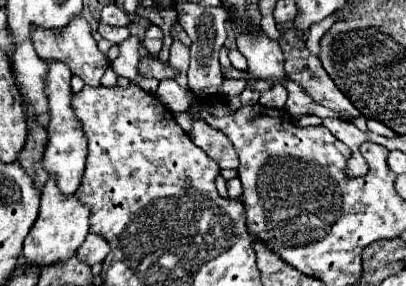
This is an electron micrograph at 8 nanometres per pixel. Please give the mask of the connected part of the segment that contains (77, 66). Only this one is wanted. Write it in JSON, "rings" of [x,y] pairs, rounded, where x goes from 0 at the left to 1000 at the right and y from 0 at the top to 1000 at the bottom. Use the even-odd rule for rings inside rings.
{"rings":[[[204,56],[180,63],[150,119],[131,119],[126,105],[111,105],[111,98],[86,98],[81,105],[81,154],[86,154],[86,175],[91,175],[96,203],[106,203],[111,217],[155,217],[155,224],[165,224],[170,245],[185,266],[195,266],[214,301],[244,301],[249,266],[259,259],[259,245],[268,231],[268,210],[244,182],[239,147],[224,126],[224,98],[219,98],[219,84]]]}

